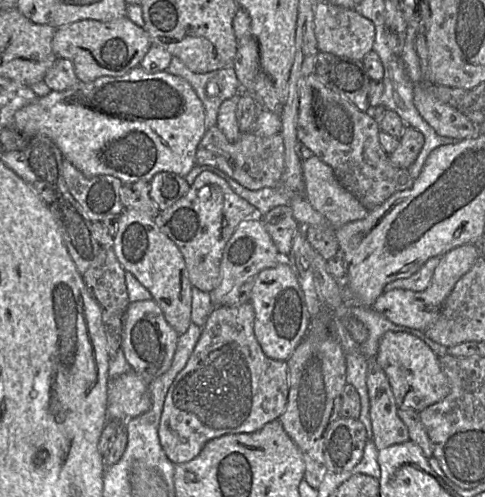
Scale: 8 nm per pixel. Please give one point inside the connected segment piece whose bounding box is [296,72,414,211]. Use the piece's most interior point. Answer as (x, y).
(329, 125)

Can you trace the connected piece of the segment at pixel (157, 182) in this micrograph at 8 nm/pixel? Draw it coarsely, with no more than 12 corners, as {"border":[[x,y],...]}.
{"border":[[163,171],[149,182],[149,196],[160,211],[189,190],[185,177]]}

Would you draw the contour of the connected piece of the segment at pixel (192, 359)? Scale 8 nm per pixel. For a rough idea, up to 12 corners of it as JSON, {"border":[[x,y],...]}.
{"border":[[250,302],[212,309],[165,397],[174,464],[278,419],[287,361]]}

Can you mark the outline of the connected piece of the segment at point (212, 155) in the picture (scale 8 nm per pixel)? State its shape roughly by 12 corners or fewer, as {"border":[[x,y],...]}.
{"border":[[206,130],[197,166],[216,167],[249,190],[279,186],[281,133]]}

